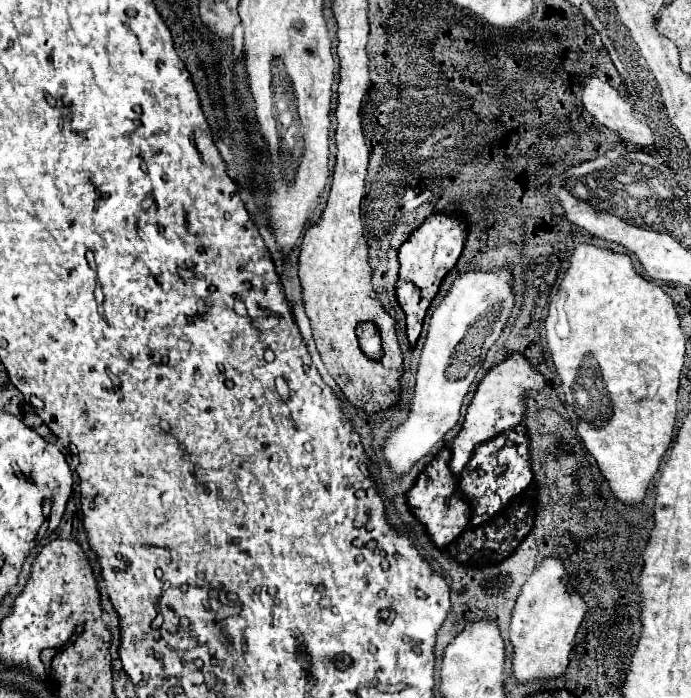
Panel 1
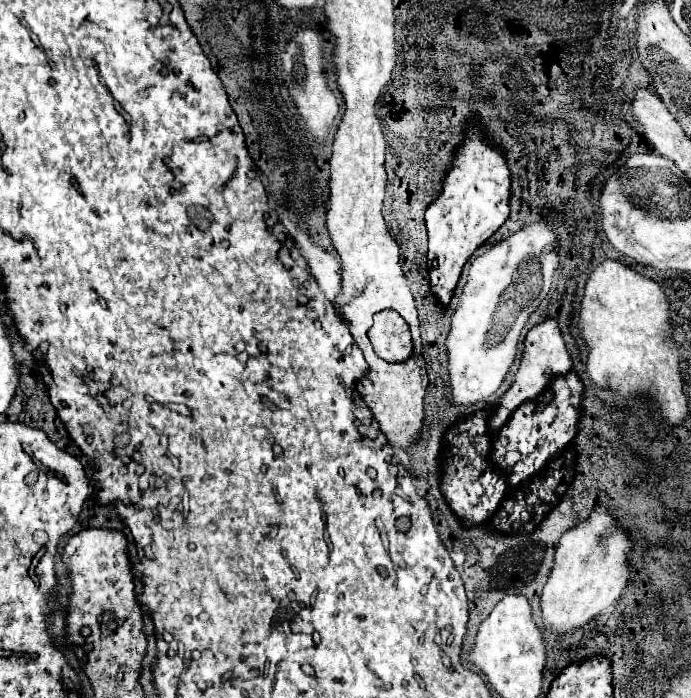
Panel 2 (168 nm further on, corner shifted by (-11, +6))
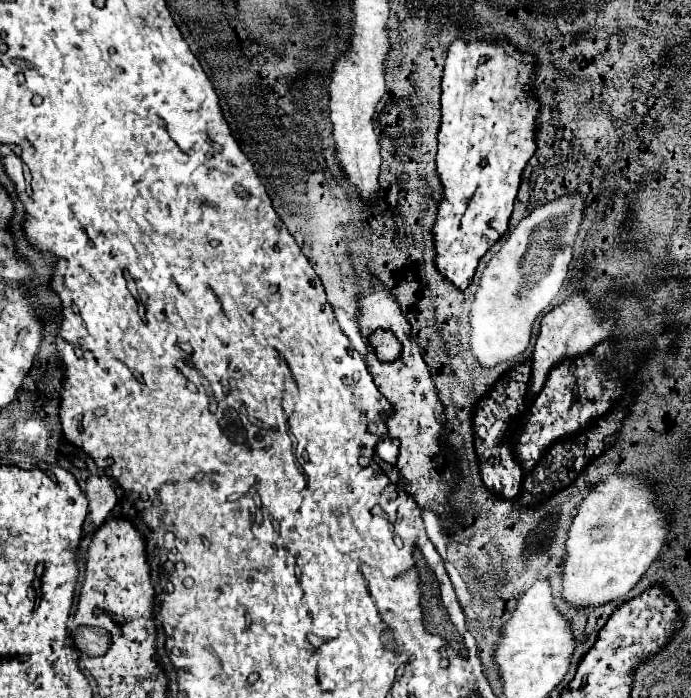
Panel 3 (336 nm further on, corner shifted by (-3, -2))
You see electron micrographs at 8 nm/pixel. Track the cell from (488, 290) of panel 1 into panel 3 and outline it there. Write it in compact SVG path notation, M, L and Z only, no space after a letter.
M571 192L551 202L545 202L543 206L537 206L517 224L513 232L509 232L501 250L487 264L471 308L471 342L469 342L469 350L483 366L497 366L499 362L515 358L529 346L537 316L553 302L553 298L563 288L563 282L569 274L569 264L573 260L573 242L577 238L583 220L585 204L587 200L583 198L581 192Z

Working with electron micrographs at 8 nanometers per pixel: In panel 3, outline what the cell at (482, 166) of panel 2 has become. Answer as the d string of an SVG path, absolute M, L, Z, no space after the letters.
M457 38L451 42L447 50L445 74L441 82L443 118L439 128L437 152L437 172L445 188L445 198L439 204L433 236L437 248L435 262L439 272L461 290L465 290L471 284L481 256L507 232L507 222L521 184L521 174L529 158L537 150L535 136L537 118L541 114L541 102L535 90L535 70L537 58L533 54L519 52L513 42L505 40L465 42Z

